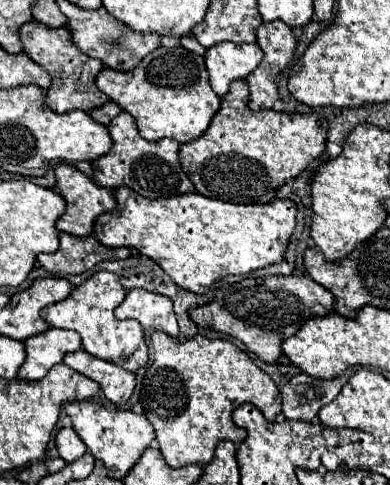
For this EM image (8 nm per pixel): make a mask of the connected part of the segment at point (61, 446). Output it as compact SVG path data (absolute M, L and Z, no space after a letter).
M61 428L61 430L57 432L55 444L57 444L59 456L61 456L65 462L73 462L73 460L81 458L81 456L87 452L83 440L77 436L77 432L75 432L73 428Z

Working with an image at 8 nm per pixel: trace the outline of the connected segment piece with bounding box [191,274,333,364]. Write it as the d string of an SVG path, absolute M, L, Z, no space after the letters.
M307 274L291 276L227 276L217 282L215 300L207 306L191 310L191 320L197 326L211 328L241 340L263 362L277 364L283 356L281 344L285 338L299 332L299 328L317 316L333 312L333 294Z

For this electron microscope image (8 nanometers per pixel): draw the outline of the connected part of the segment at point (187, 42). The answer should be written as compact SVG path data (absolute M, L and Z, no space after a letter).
M185 36L180 39L180 45L185 49L189 50L189 52L193 52L198 56L204 56L206 52L206 48L198 43L195 37Z

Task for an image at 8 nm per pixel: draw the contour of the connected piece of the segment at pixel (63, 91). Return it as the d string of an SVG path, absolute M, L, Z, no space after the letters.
M31 20L25 26L21 26L21 40L23 40L25 54L33 62L41 64L51 74L53 84L45 94L45 102L51 110L55 110L59 114L65 114L71 110L91 112L109 100L95 86L95 78L105 68L105 64L101 60L87 58L85 54L81 54L81 50L77 50L75 42L71 42L71 34L67 28L47 28L41 22Z

